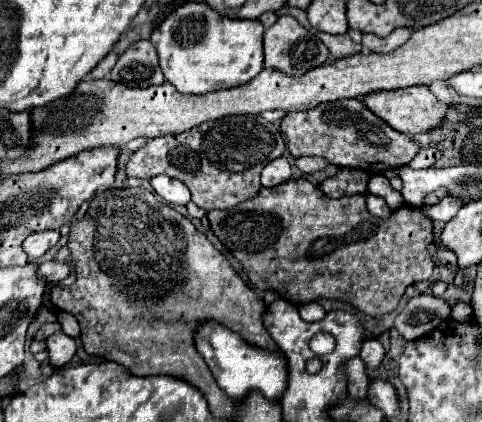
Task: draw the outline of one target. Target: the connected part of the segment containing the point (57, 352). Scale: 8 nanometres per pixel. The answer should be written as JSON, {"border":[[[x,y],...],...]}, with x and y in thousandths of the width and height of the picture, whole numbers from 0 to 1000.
{"border":[[[131,787],[110,791],[98,801],[98,825],[102,825],[102,853],[110,867],[131,867],[139,863],[151,839],[156,839],[156,806]]]}

